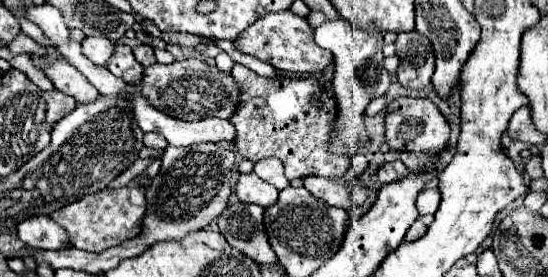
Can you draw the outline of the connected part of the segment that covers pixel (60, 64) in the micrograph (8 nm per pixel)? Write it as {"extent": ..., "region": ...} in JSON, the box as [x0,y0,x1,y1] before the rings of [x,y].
{"extent":[30,51,100,103],"region":[[[34,51],[30,53],[34,67],[38,67],[42,73],[46,73],[46,77],[54,83],[54,87],[66,95],[72,95],[76,99],[76,103],[86,103],[86,101],[94,101],[94,97],[98,97],[100,93],[96,91],[94,85],[90,85],[90,81],[78,71],[74,69],[66,59],[56,59],[54,63],[48,63],[46,55]]]}

